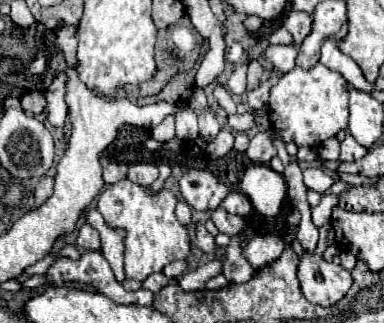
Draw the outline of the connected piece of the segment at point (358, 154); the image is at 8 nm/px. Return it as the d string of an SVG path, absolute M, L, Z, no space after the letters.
M346 134L344 142L342 142L342 150L340 150L340 160L342 162L354 162L364 158L368 152L368 148L364 148L362 144L358 144L350 134Z

